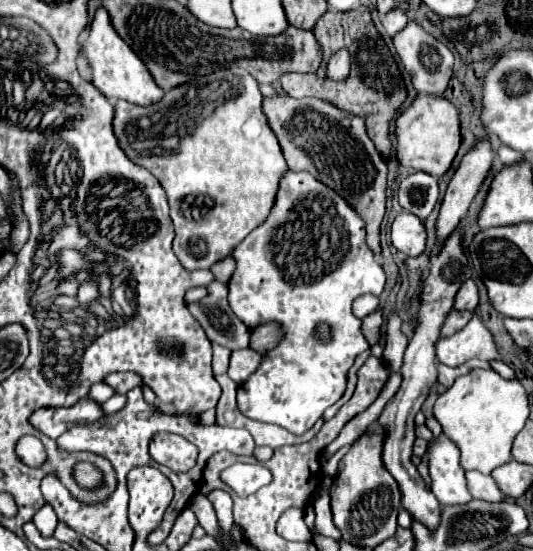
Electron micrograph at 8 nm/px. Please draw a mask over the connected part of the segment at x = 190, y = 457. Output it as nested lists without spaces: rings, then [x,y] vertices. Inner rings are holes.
[[[157,433],[149,443],[149,453],[159,465],[177,473],[189,471],[197,461],[197,447],[173,433]]]

